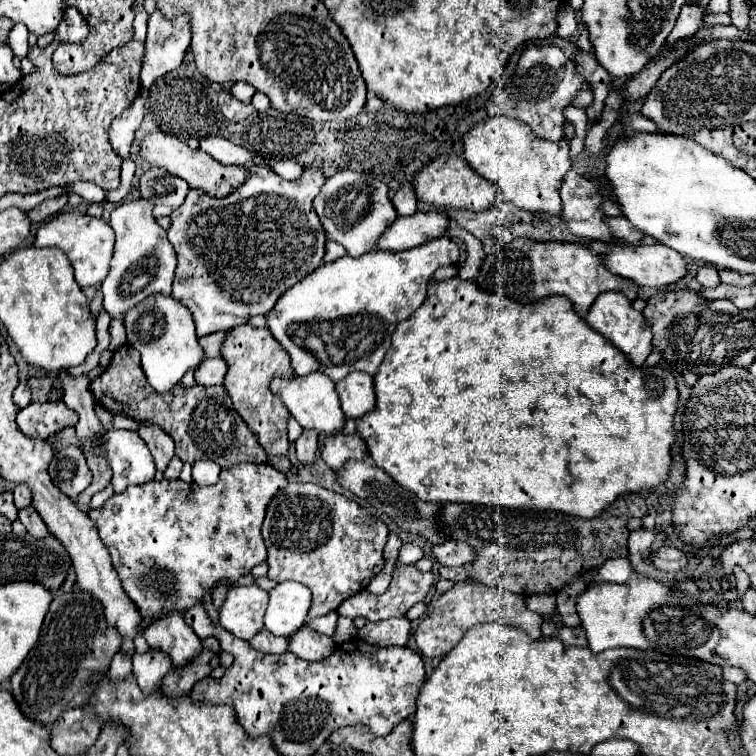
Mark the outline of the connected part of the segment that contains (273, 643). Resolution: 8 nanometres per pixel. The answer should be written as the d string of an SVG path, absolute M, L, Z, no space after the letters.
M263 628L263 632L259 632L259 636L251 640L251 646L265 654L283 654L287 652L287 637L273 636Z

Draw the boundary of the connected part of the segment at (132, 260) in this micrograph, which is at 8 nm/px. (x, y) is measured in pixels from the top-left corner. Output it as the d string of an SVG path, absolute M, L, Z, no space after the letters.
M151 200L123 202L111 212L111 228L115 230L115 252L111 258L111 270L101 284L103 304L111 318L123 318L127 308L133 308L149 294L171 294L171 282L175 272L175 250L167 240L167 232L157 224L153 216Z

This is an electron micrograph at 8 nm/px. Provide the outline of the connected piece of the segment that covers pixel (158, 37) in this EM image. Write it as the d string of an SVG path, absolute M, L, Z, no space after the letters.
M159 10L147 22L145 56L141 68L141 86L149 88L155 78L175 70L189 48L189 14L175 20L165 20Z

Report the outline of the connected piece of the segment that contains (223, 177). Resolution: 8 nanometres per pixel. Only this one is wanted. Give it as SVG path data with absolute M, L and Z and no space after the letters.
M153 132L143 138L141 158L153 166L159 166L159 168L171 172L173 176L183 178L189 184L189 188L201 188L207 194L219 196L219 198L231 194L247 178L245 166L223 166L217 160L211 160L211 156L207 156L203 150L191 150L185 142L181 142L179 138L167 134L167 132Z

